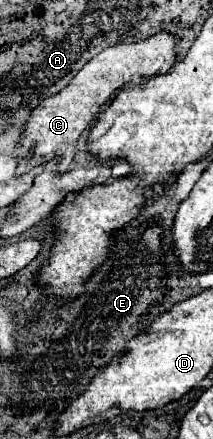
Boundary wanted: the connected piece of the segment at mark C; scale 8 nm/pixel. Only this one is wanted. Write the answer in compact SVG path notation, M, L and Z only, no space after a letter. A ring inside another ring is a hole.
M159 31L143 41L137 43L119 43L113 45L99 55L95 55L75 77L73 81L61 89L59 93L47 97L45 101L39 103L39 107L33 111L29 121L25 123L23 139L21 139L21 153L19 153L19 173L27 173L39 163L51 161L55 157L61 159L61 169L65 169L75 153L77 153L77 143L83 133L83 121L91 119L91 123L97 119L97 115L103 111L105 103L111 99L115 91L119 91L125 83L129 81L139 81L141 77L149 77L155 73L165 73L167 67L175 63L175 49L179 45L179 37L169 31ZM33 147L33 157L25 161Z

